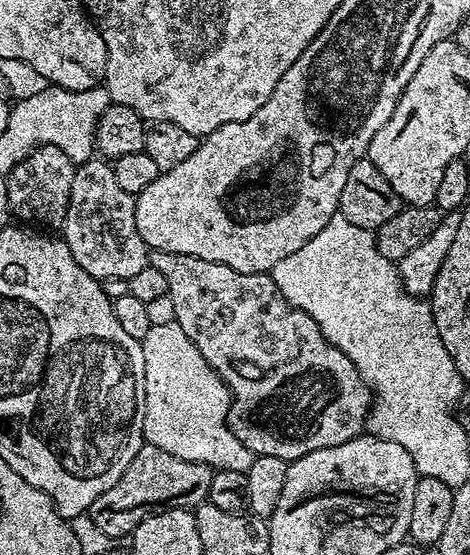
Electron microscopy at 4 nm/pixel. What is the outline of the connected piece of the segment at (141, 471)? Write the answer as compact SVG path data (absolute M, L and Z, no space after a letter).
M144 443L133 462L125 466L125 474L121 474L121 478L117 478L117 482L113 482L113 486L109 486L109 490L105 490L97 502L93 502L89 515L105 534L114 538L130 537L145 518L164 512L167 508L198 508L208 499L215 472L216 469L208 464L189 462Z

